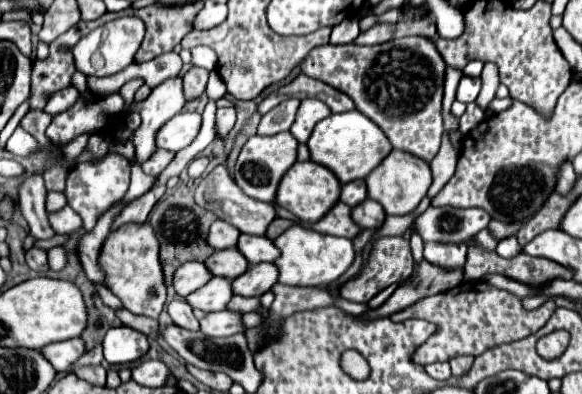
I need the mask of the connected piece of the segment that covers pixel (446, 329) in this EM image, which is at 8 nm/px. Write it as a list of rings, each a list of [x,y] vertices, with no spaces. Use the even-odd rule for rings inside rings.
[[[485,280],[463,282],[451,290],[427,296],[407,306],[405,310],[391,316],[393,322],[403,322],[409,318],[421,318],[437,326],[437,332],[413,354],[413,362],[427,366],[433,362],[449,362],[455,356],[471,354],[479,356],[491,346],[515,342],[535,334],[555,312],[555,302],[547,300],[537,310],[525,310],[521,300],[505,290],[491,286]]]

